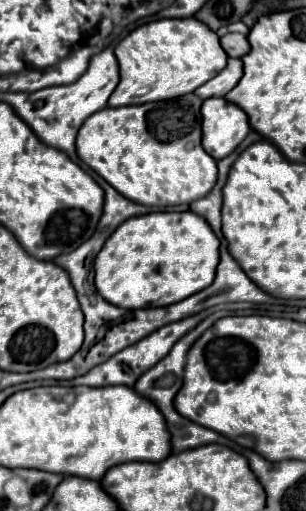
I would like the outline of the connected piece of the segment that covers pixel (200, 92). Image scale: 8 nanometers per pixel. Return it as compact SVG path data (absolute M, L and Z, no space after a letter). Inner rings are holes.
M228 59L228 65L216 77L212 77L208 83L198 87L194 93L200 99L224 97L240 81L240 77L242 77L242 61L240 59Z

